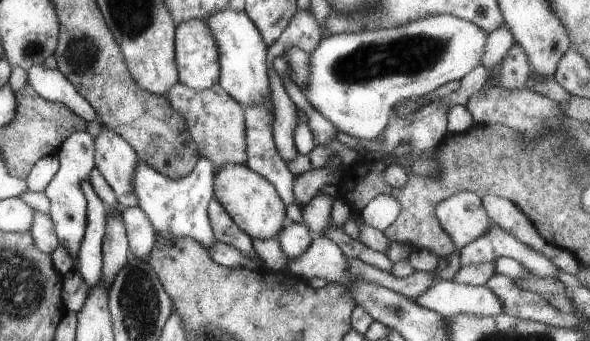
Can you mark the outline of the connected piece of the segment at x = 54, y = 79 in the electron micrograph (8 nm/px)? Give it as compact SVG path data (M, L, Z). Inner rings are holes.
M38 64L28 68L26 72L31 88L43 100L67 106L77 118L81 118L85 122L98 120L97 113L89 106L89 102L75 90L75 86L56 68L47 68Z

